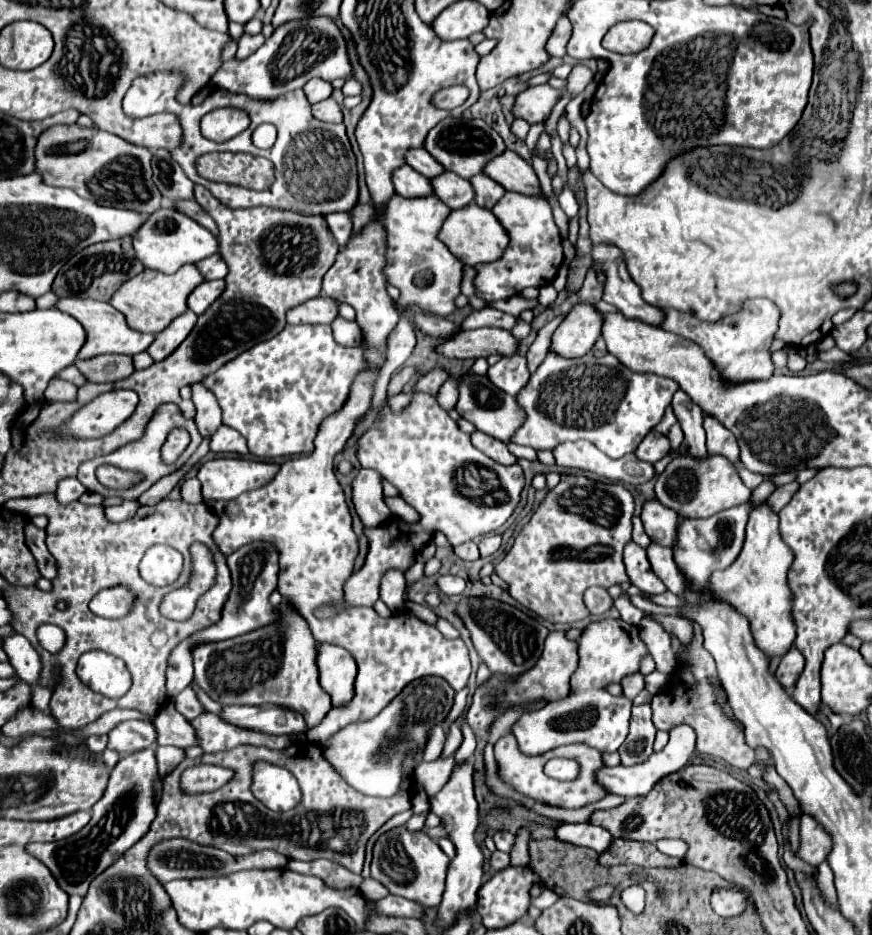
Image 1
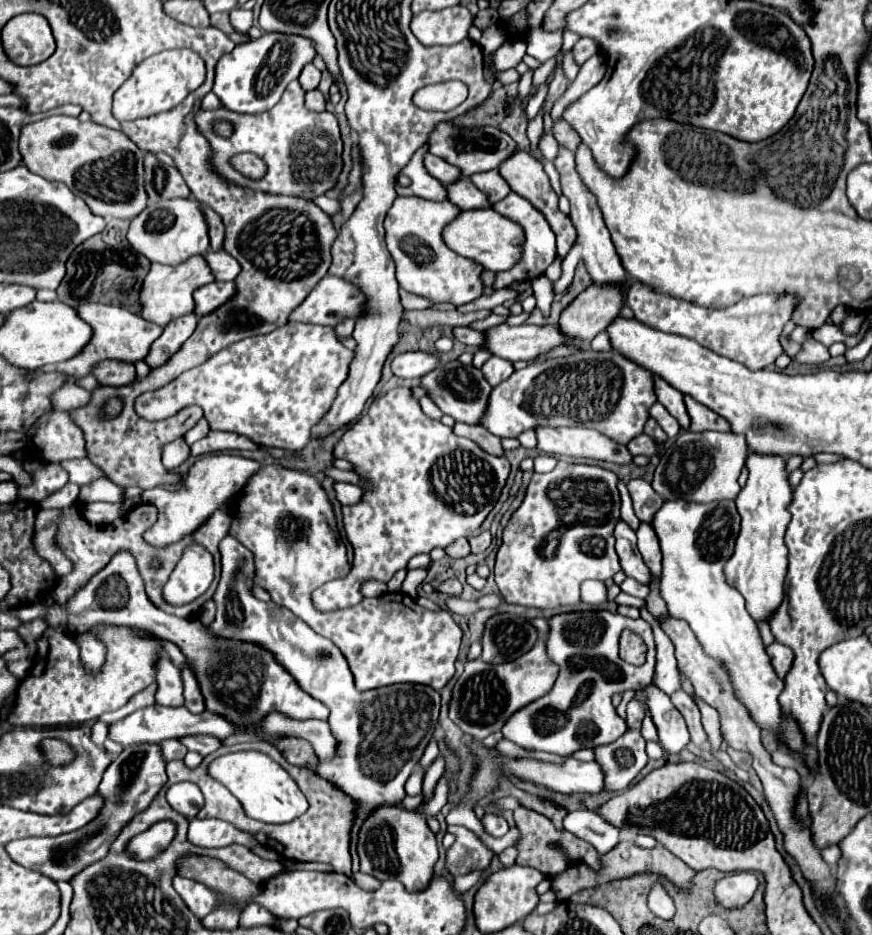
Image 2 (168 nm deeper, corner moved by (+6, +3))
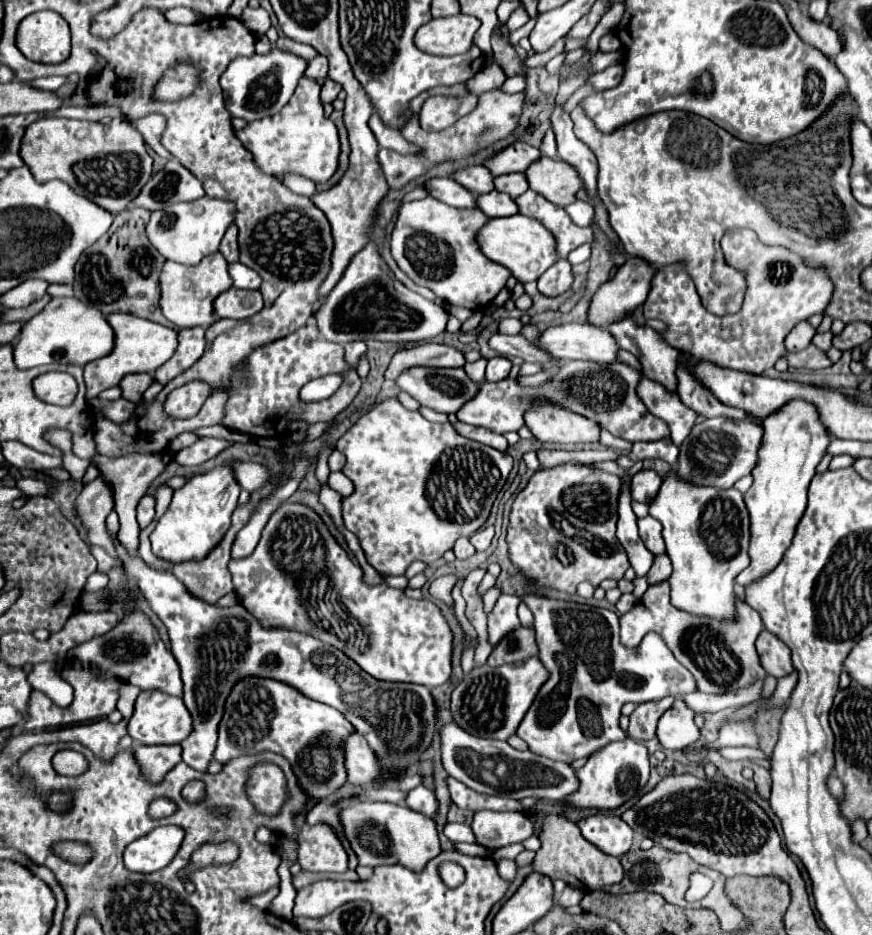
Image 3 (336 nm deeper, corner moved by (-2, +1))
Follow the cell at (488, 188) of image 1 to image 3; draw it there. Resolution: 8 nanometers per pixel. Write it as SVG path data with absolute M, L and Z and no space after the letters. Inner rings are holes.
M511 173L511 175L495 177L495 187L497 187L497 191L509 193L513 199L517 199L519 195L523 195L529 189L529 183L527 183L525 173Z

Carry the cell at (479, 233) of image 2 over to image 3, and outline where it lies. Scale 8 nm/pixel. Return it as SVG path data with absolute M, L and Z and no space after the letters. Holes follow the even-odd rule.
M527 215L491 219L479 233L479 245L491 261L497 261L499 265L507 267L513 273L513 277L521 283L537 281L551 265L559 261L557 241L553 233L545 229L541 221Z

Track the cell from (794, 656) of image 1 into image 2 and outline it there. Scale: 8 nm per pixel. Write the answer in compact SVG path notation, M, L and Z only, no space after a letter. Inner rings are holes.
M771 643L767 649L767 655L771 657L771 665L775 667L777 675L783 679L787 675L787 671L791 669L791 663L793 663L793 651L787 647L787 645L781 645L781 643Z

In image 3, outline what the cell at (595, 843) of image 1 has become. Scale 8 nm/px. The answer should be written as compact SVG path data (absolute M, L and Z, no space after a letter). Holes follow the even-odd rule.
M591 815L579 821L583 837L607 855L623 857L633 847L633 829L615 815Z

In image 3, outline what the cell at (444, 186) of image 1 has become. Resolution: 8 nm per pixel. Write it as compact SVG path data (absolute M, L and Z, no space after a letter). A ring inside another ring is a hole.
M499 191L479 195L477 203L479 203L479 209L489 217L511 217L511 215L519 213L515 199L511 199L507 193L499 193Z

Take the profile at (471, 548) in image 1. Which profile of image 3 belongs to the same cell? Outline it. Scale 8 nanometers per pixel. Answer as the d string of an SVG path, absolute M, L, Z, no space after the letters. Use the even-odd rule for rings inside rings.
M459 539L459 541L455 541L453 551L455 551L457 559L467 559L475 553L475 547L469 543L469 539Z

